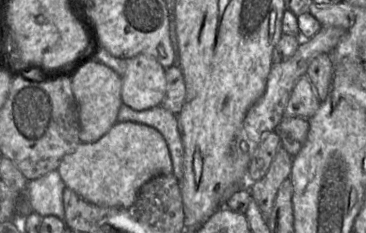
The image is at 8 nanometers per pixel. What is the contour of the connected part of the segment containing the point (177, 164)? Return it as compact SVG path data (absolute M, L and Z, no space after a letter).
M122 103L117 122L136 122L158 130L166 141L171 157L172 174L178 182L183 179L183 144L178 130L177 116L162 106L135 111Z

